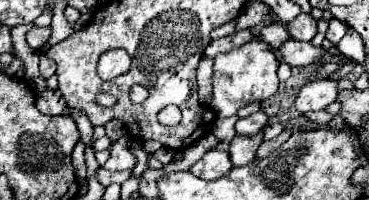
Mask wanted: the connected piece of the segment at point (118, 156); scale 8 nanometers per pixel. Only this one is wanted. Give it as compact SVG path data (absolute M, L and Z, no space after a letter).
M122 135L118 141L114 141L110 145L110 157L104 163L104 169L108 169L108 171L124 171L124 169L134 167L136 157L130 153L128 143L130 143L130 139L126 135Z

